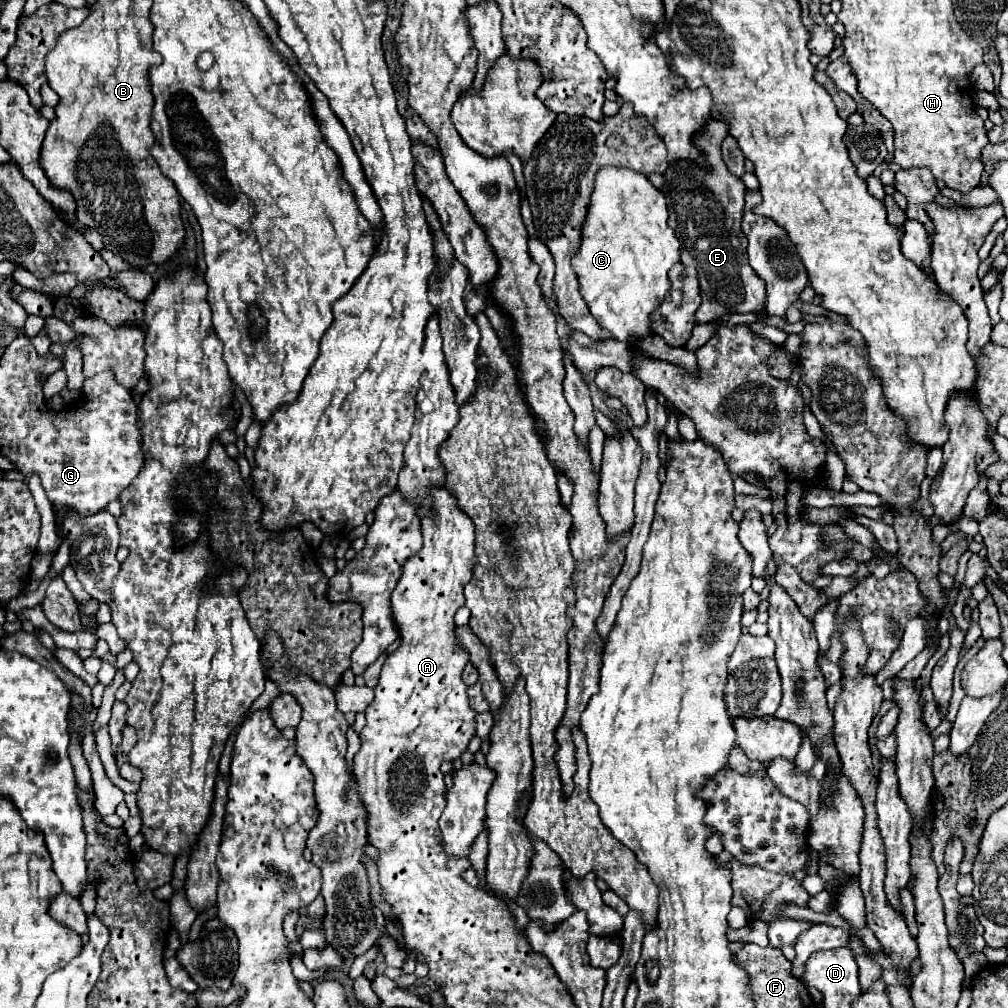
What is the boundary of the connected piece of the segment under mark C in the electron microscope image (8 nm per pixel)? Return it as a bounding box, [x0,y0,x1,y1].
[574,168,680,340]

